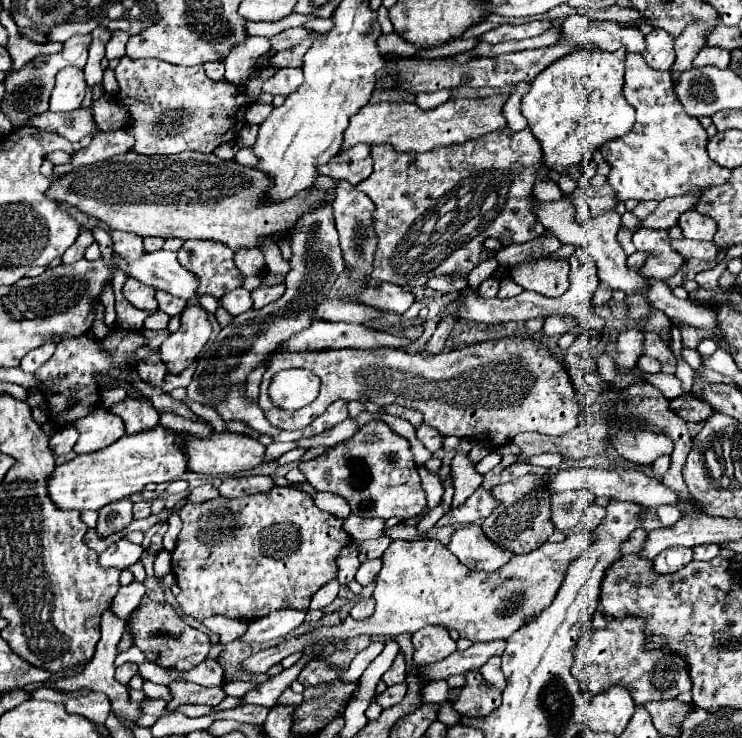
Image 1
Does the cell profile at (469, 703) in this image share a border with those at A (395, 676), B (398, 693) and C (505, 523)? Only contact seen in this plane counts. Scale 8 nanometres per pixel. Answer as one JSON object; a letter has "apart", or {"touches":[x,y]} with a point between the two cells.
{"A":"apart","B":"apart","C":"apart"}

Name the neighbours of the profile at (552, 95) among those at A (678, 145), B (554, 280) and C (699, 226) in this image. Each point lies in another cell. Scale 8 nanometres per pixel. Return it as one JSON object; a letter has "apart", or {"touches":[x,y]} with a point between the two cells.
{"A":{"touches":[629,104]},"B":"apart","C":"apart"}

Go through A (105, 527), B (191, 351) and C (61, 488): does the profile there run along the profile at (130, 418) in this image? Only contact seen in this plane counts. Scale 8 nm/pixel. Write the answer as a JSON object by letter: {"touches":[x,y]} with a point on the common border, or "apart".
{"A":"apart","B":"apart","C":{"touches":[142,430]}}

